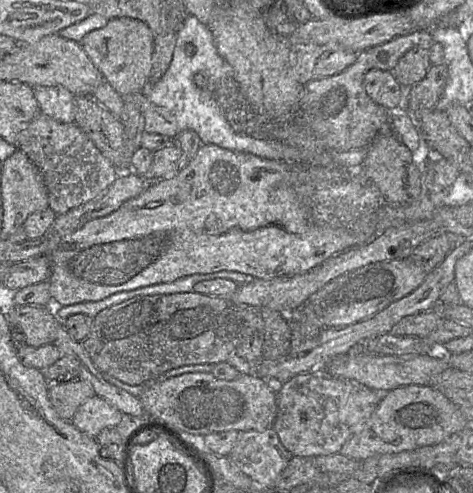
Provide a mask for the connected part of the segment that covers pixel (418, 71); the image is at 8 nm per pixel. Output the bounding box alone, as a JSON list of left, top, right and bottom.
[391,46,430,88]

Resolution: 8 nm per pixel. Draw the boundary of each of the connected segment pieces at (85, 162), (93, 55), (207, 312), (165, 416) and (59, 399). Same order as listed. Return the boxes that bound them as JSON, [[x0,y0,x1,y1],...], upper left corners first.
[[16,113,120,215],[80,17,155,96],[82,291,235,385],[139,372,277,436],[49,379,94,421]]

